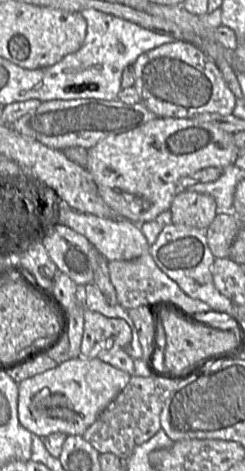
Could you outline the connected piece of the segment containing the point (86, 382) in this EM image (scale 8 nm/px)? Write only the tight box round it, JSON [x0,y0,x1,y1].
[18,357,131,438]

